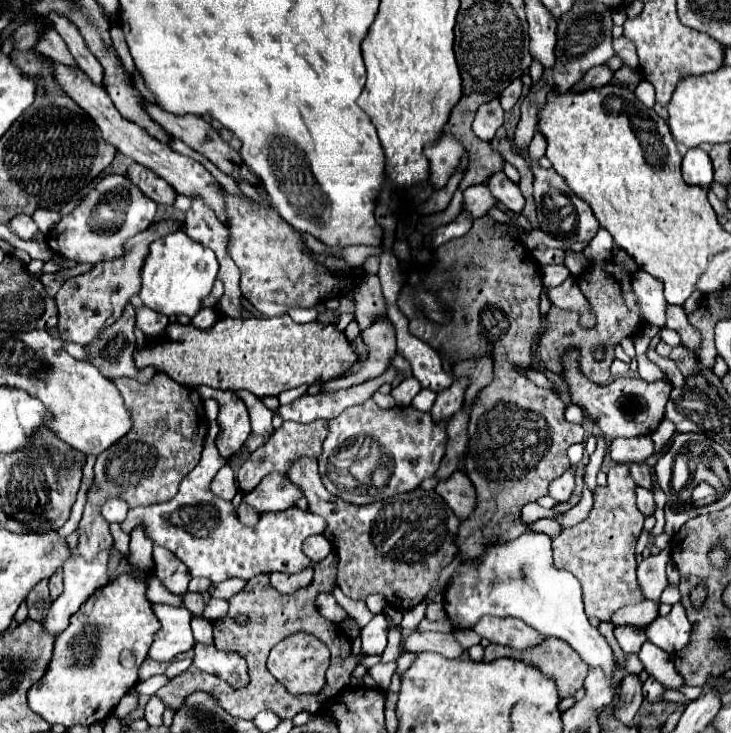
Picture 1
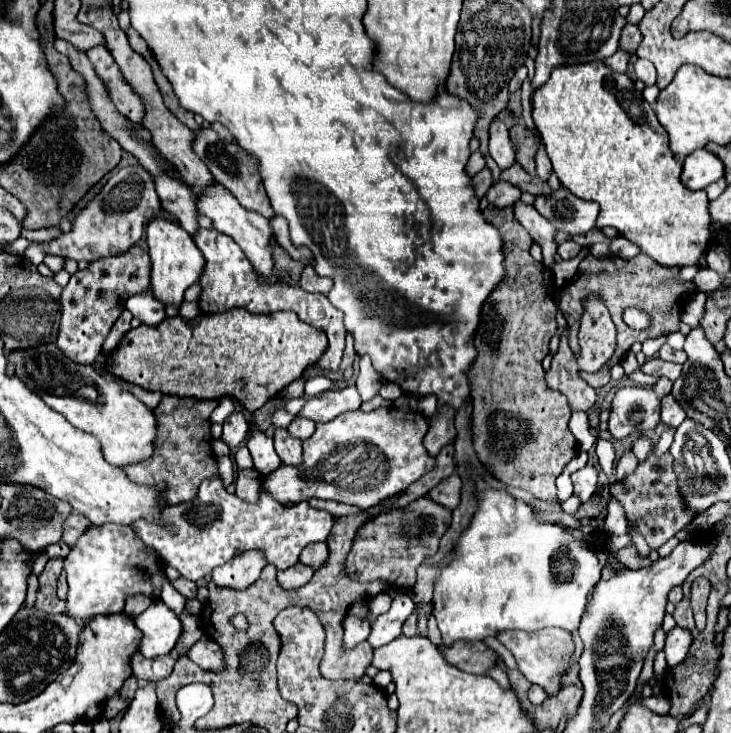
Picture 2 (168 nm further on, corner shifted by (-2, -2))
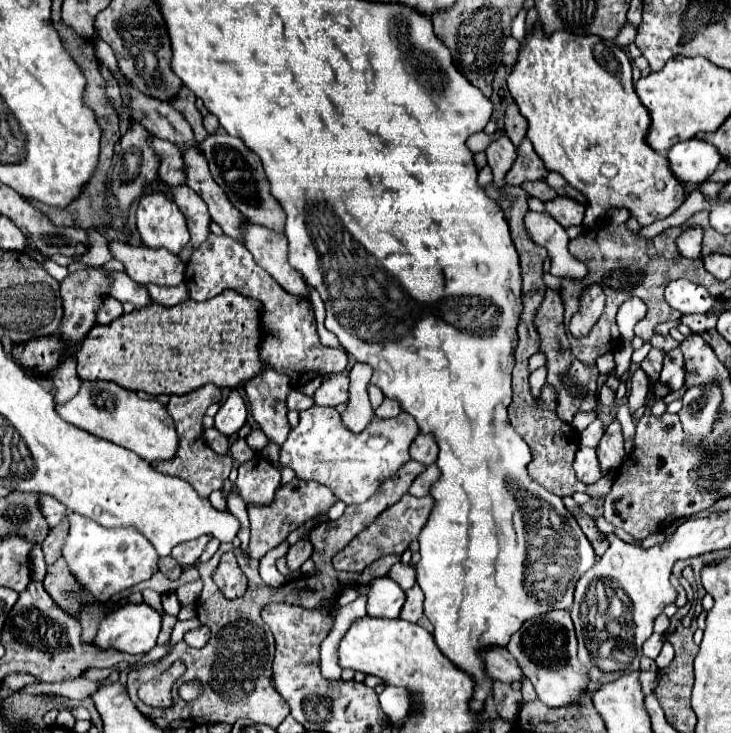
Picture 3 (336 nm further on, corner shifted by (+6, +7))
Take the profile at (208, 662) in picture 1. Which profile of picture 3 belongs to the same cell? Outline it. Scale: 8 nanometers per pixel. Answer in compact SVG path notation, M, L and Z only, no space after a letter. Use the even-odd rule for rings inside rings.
M201 625L201 627L193 629L193 631L187 631L187 633L185 633L185 641L187 641L187 645L201 649L201 647L203 647L203 645L209 641L209 635L211 635L209 627Z

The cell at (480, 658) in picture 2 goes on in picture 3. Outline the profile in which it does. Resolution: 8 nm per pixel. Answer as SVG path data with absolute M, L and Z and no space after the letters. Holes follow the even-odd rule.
M491 647L483 653L485 667L491 677L503 683L521 683L525 679L517 659L503 647Z

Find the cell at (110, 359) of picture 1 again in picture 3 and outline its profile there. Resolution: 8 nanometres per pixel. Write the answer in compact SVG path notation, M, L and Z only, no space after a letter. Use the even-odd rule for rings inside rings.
M107 297L103 301L103 305L97 311L97 323L111 323L113 319L117 319L119 315L123 315L123 307L119 301L115 301L113 297Z

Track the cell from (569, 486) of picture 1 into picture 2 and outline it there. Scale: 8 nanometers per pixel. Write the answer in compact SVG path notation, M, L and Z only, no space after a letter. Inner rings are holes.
M585 466L571 474L571 482L575 496L579 496L581 502L587 502L597 492L597 470L593 466Z

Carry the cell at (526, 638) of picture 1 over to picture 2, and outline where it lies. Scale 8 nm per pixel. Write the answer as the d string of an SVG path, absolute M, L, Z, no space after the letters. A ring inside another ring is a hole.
M545 628L539 632L519 632L519 630L503 630L495 636L517 660L517 666L521 674L547 690L547 694L555 694L561 686L561 676L571 666L571 654L573 654L573 640L571 632L561 628Z

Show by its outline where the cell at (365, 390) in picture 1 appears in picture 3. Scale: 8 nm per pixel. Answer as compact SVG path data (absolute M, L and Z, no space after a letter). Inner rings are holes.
M343 373L325 377L321 387L313 395L315 405L329 405L329 407L345 403L347 397L349 397L349 377Z

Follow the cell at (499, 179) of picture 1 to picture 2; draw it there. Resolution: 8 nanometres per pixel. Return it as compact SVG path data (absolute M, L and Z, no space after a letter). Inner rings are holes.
M517 200L513 204L513 214L519 220L519 224L531 234L531 238L535 242L541 244L543 248L543 262L547 268L551 268L555 264L555 228L551 226L551 222L547 222L531 204L523 204L521 200Z

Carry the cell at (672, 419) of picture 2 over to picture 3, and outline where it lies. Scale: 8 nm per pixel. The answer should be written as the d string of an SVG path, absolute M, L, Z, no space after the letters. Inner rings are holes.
M671 349L667 351L665 359L663 359L663 371L661 371L661 383L671 387L673 391L679 391L683 387L685 381L685 365L683 365L683 355L681 349Z

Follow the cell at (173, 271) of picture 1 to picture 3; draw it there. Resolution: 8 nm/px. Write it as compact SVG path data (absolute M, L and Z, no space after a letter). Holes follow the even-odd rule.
M147 191L141 195L137 205L137 229L143 243L151 249L163 247L163 249L169 249L171 253L179 253L189 241L189 231L185 227L185 217L181 209L163 191Z

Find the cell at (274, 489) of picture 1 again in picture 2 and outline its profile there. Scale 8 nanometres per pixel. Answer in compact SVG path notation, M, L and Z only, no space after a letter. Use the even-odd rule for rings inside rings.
M395 406L369 414L343 412L331 422L317 424L311 440L303 442L303 466L279 466L263 480L263 490L279 504L297 504L309 498L337 500L367 510L377 502L403 492L409 484L431 472L435 456L423 446L427 422L419 412L403 412Z

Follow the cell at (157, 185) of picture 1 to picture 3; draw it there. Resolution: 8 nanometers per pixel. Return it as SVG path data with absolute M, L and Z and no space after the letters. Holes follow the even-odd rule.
M179 185L179 189L171 189L171 193L173 193L175 203L179 205L179 209L185 215L187 227L189 227L189 233L191 233L189 243L177 255L183 263L187 263L189 257L191 257L191 253L207 239L211 217L209 217L205 201L193 189L189 189L187 185Z

